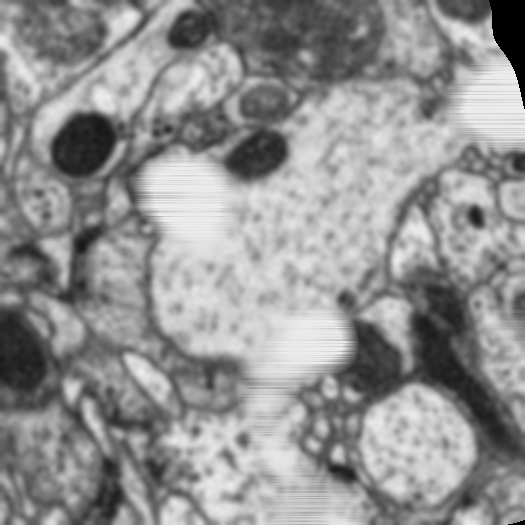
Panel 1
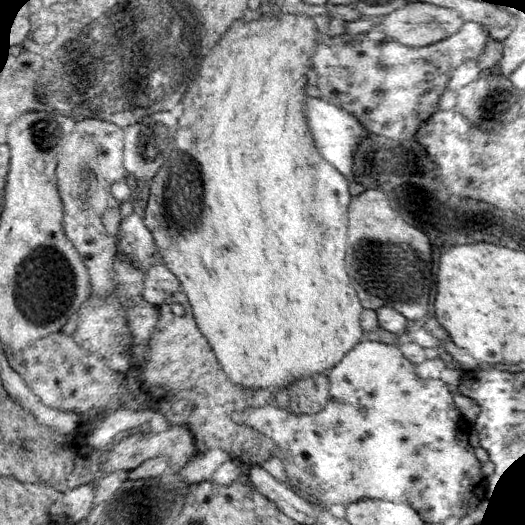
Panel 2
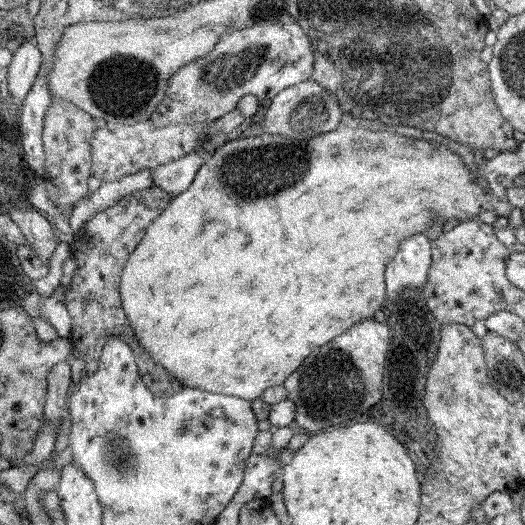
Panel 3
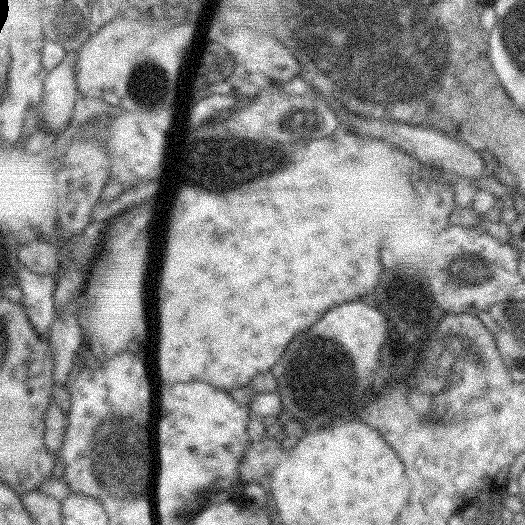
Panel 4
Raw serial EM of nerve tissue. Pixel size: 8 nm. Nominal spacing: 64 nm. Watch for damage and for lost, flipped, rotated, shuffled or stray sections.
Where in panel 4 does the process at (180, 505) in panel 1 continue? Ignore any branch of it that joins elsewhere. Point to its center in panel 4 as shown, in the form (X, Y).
(87, 523)

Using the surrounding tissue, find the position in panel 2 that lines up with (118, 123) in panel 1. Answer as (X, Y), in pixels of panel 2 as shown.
(59, 241)

